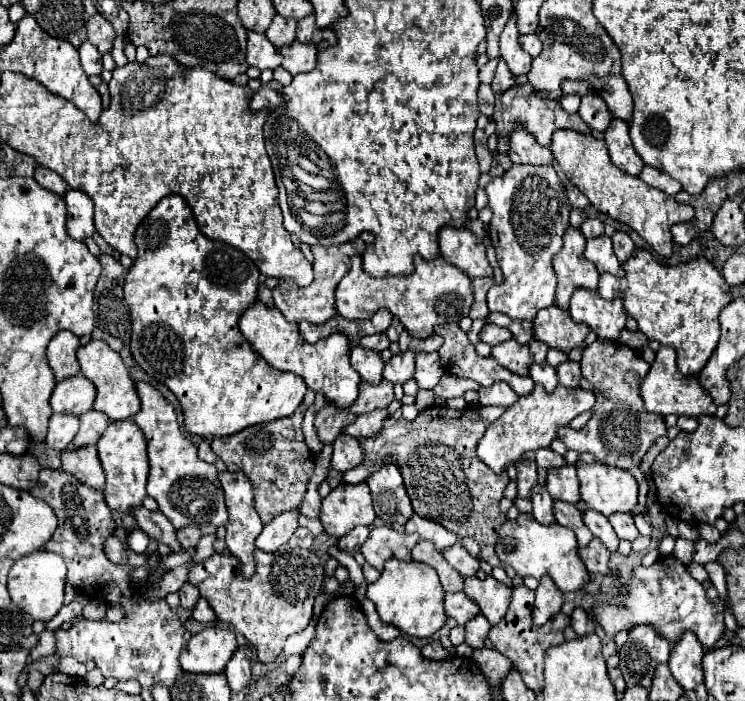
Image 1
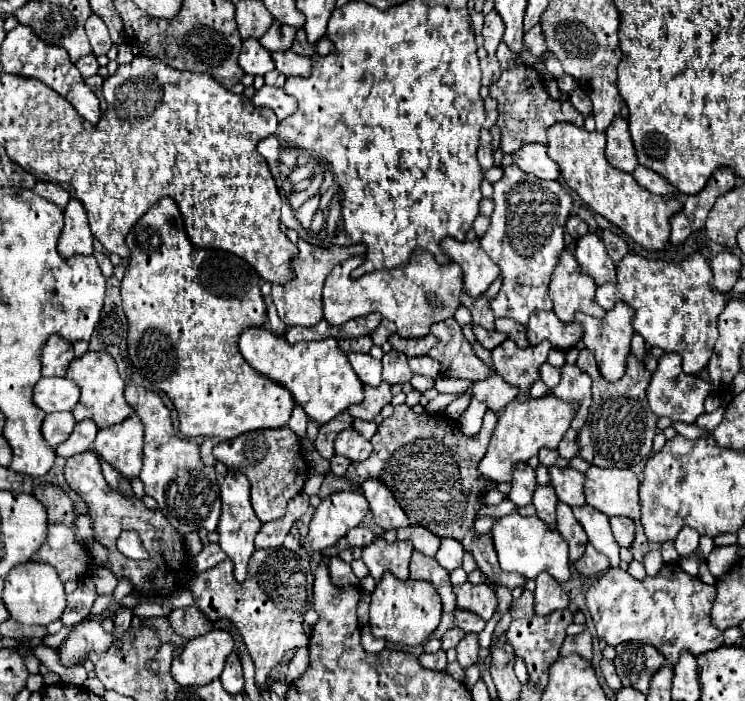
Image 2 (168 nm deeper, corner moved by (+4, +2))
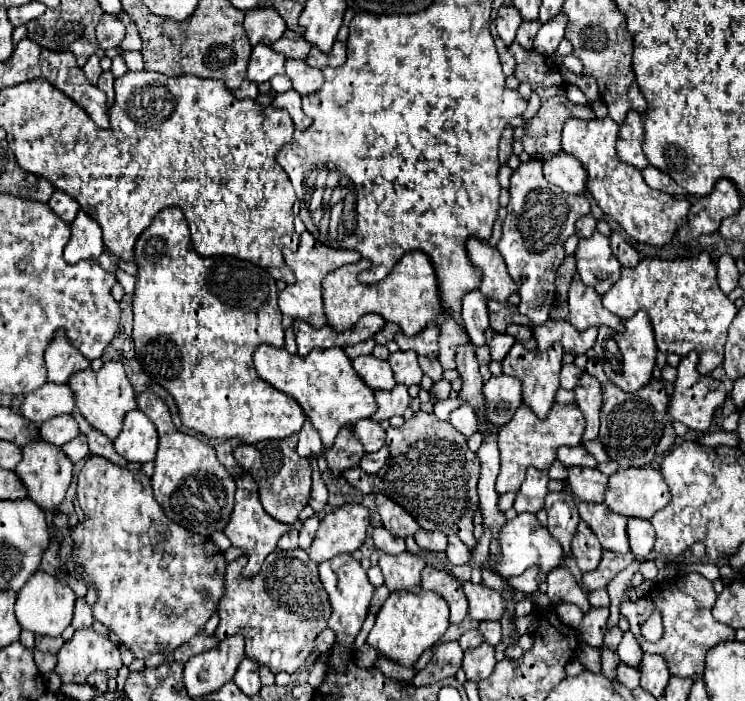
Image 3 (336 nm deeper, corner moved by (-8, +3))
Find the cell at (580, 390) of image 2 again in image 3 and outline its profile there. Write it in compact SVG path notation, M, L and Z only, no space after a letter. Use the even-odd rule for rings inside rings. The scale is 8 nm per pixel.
M588 373L582 375L580 385L574 389L576 395L576 405L582 411L586 419L586 431L584 431L584 441L592 441L598 437L598 425L600 425L600 409L602 409L602 391L600 383L592 379Z

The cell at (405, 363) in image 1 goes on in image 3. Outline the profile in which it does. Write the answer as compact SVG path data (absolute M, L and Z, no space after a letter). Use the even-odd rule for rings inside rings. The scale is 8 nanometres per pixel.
M396 351L388 357L388 363L394 371L394 379L406 387L418 385L422 379L422 371L414 351Z

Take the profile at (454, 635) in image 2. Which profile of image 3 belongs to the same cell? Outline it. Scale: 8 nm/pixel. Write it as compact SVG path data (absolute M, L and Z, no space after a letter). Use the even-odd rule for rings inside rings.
M472 629L472 631L466 631L462 637L460 637L460 647L466 651L466 649L472 649L472 647L478 647L480 643L484 643L484 637L480 635L480 631Z

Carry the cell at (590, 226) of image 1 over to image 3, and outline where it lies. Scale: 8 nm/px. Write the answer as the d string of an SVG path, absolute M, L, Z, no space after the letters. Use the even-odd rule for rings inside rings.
M584 215L578 223L576 223L576 235L578 237L590 237L596 231L596 219L592 215Z

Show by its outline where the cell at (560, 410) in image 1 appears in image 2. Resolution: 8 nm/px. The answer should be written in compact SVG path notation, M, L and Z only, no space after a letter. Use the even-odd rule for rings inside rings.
M552 392L542 398L526 398L520 396L508 408L504 408L498 414L498 424L492 432L488 450L484 458L480 460L478 468L484 478L500 484L500 482L510 482L512 478L512 468L518 462L528 462L528 458L536 456L540 448L556 448L558 442L564 438L566 430L570 428L572 418L576 416L580 404L578 402L566 402L554 396Z

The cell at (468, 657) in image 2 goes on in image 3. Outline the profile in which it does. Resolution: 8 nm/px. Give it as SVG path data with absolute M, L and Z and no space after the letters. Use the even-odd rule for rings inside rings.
M482 643L480 647L468 649L468 651L464 653L462 669L464 669L468 681L480 683L480 681L488 679L488 677L492 675L492 671L494 671L494 665L496 665L494 647L488 645L488 643Z

